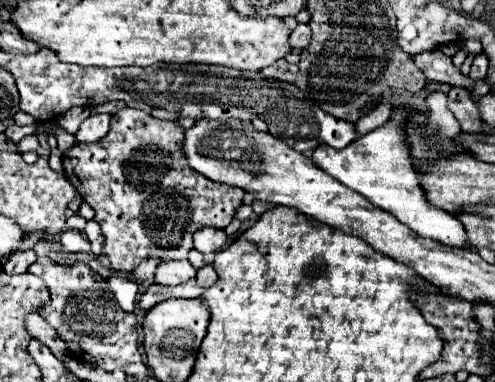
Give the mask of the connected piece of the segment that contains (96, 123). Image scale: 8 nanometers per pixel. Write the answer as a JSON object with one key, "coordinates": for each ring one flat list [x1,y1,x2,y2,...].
{"coordinates":[[105,113,87,117,75,135,77,143,93,143,105,137,109,131,109,121,111,121,111,115,105,115]]}

